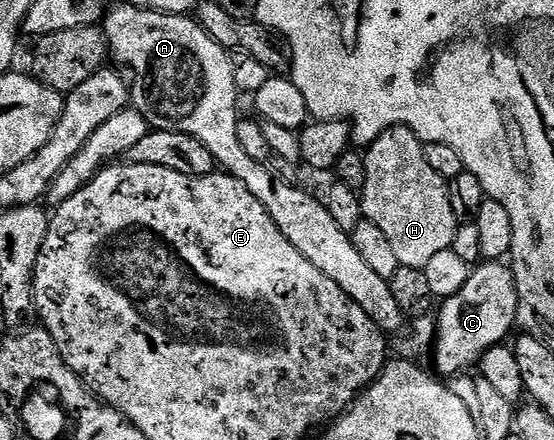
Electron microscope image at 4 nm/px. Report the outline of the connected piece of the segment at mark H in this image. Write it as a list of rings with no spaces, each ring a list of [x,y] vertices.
[[[390,128],[385,130],[385,134],[381,134],[373,141],[365,152],[365,186],[361,189],[361,201],[363,205],[363,215],[369,222],[379,227],[380,230],[389,238],[389,243],[393,245],[393,250],[397,253],[397,262],[405,268],[424,268],[429,266],[429,262],[437,254],[441,254],[441,250],[449,250],[453,238],[457,234],[460,222],[453,214],[453,202],[451,201],[451,189],[448,181],[441,178],[441,174],[435,173],[429,162],[425,158],[425,145],[419,139],[417,134],[413,134],[411,128]]]

